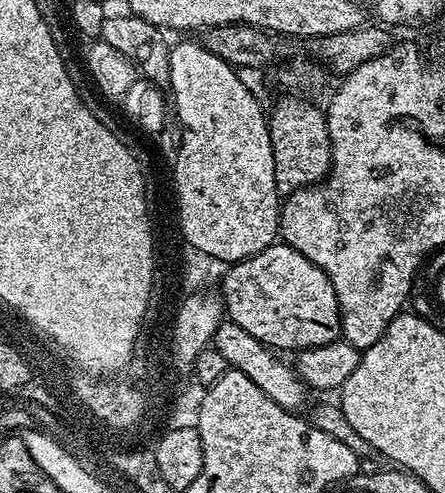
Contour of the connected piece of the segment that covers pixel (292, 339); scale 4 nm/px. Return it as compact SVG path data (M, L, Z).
M273 244L258 252L252 258L243 258L241 262L233 262L227 267L218 286L222 295L222 310L227 321L246 328L254 340L276 352L299 352L309 350L322 344L330 344L341 337L340 305L334 292L334 284L318 268L318 264L310 264L302 252L283 244Z

